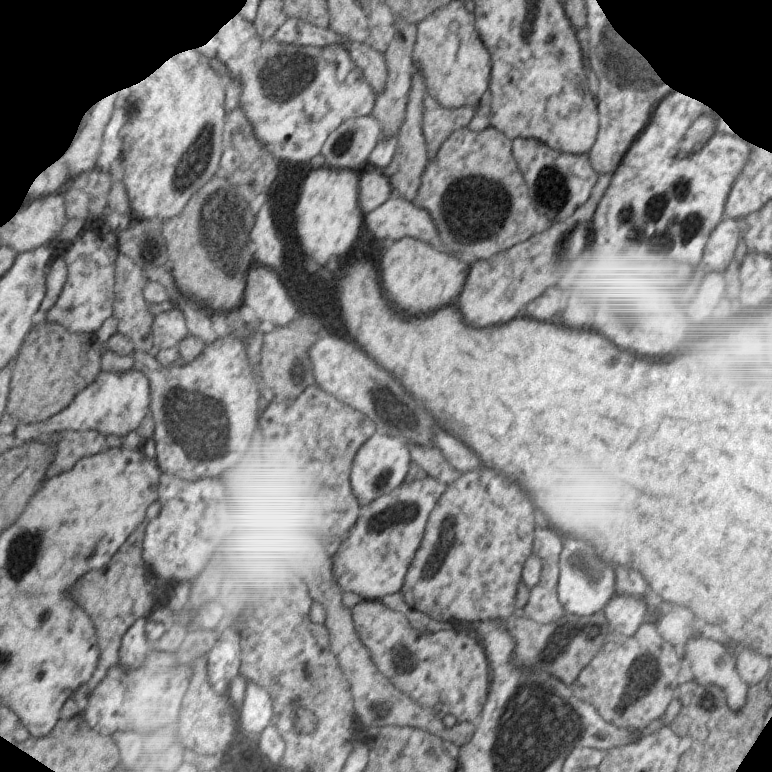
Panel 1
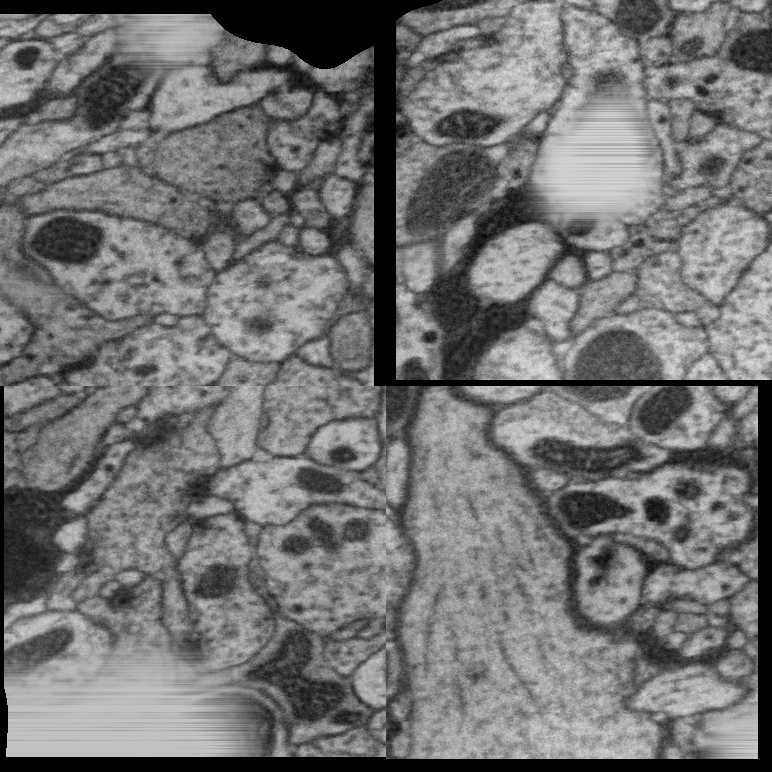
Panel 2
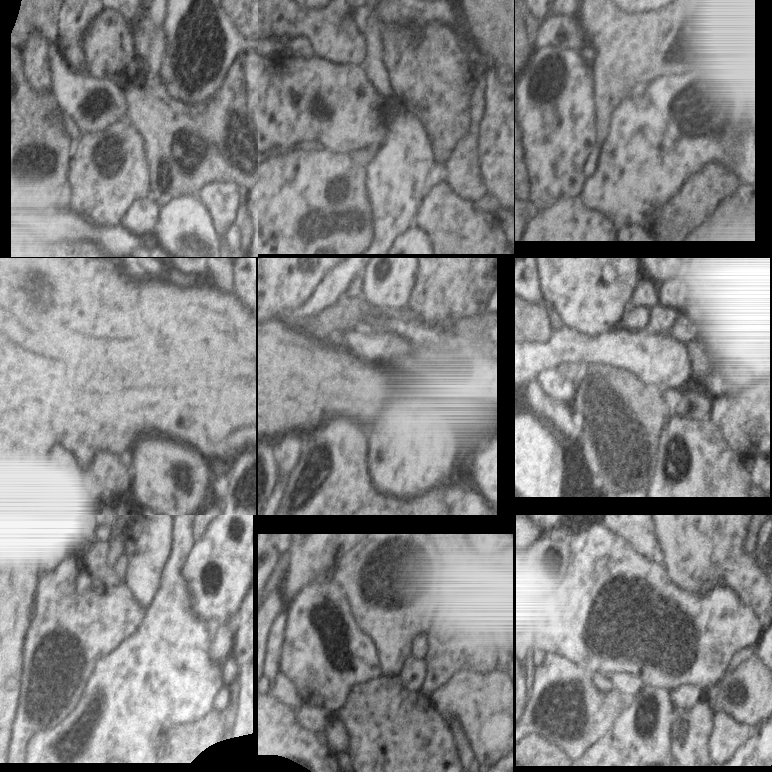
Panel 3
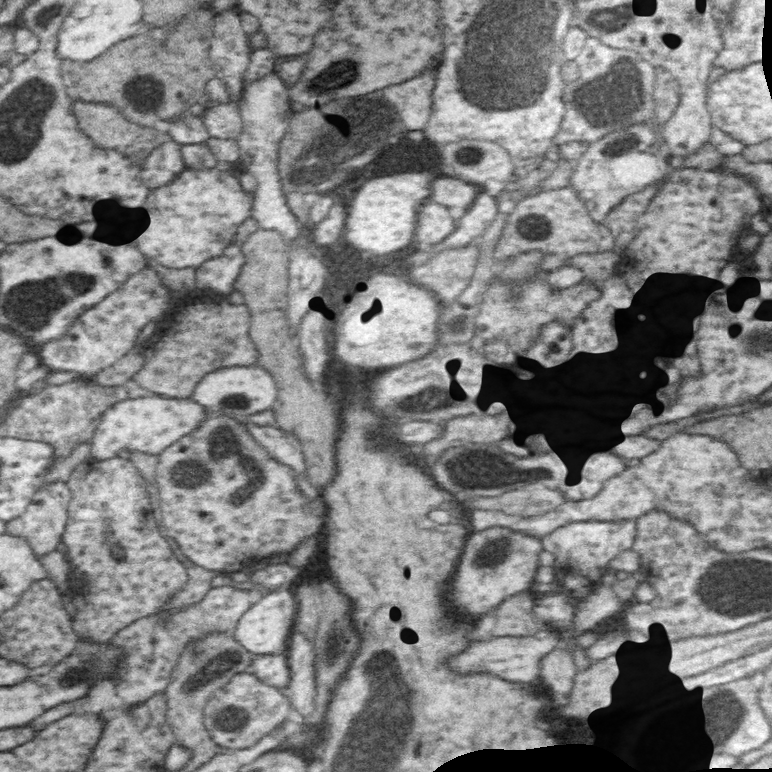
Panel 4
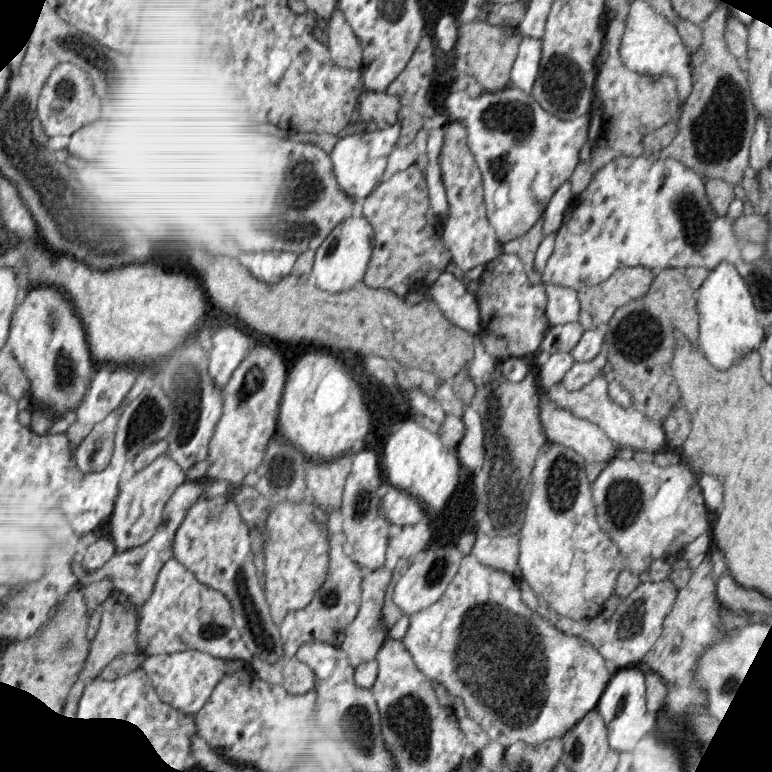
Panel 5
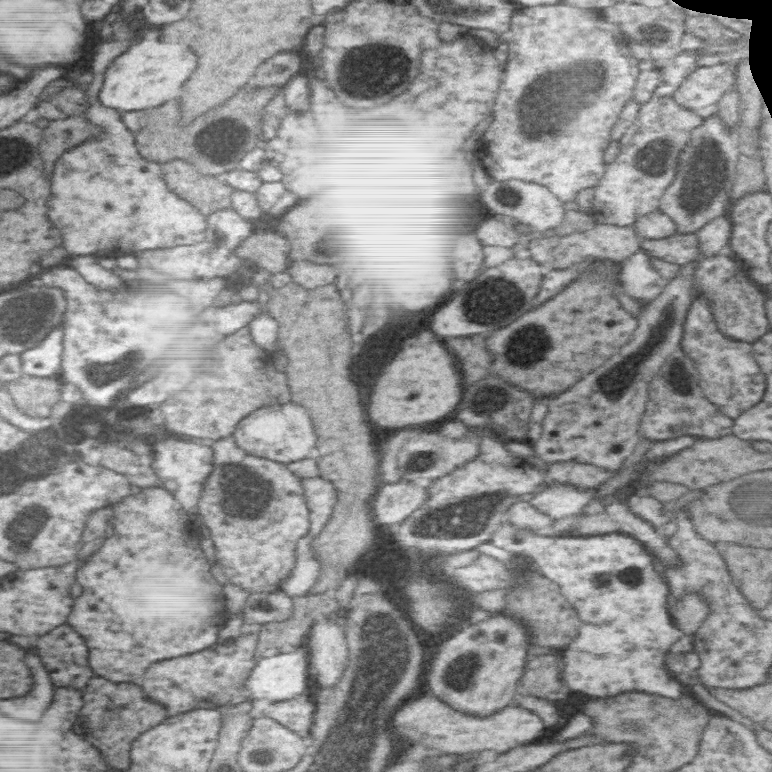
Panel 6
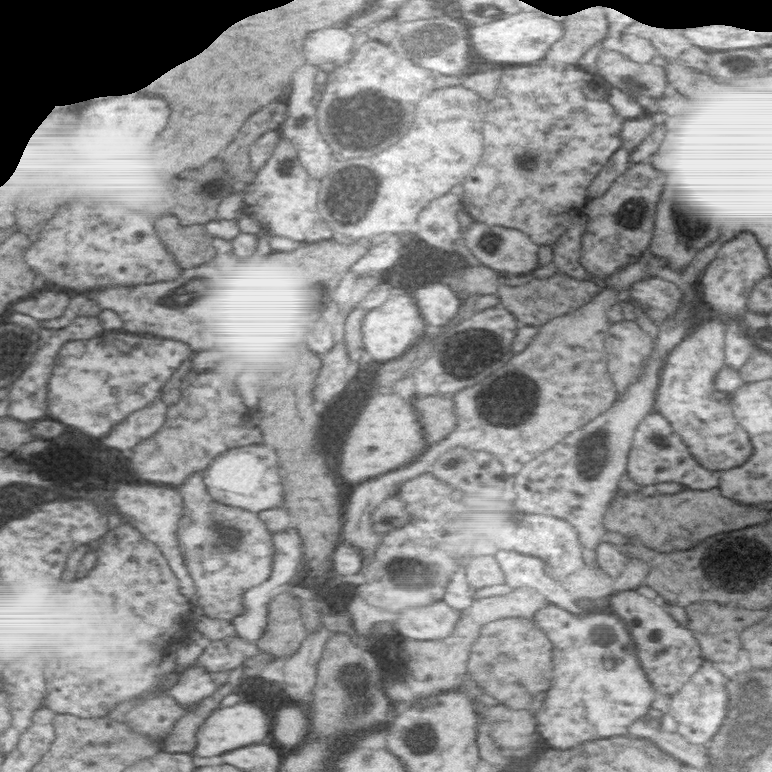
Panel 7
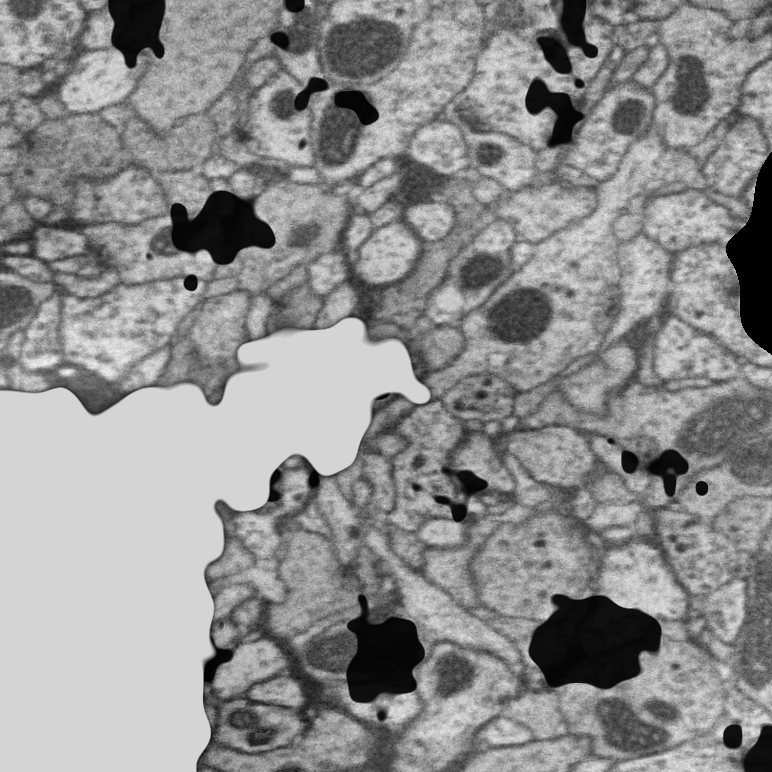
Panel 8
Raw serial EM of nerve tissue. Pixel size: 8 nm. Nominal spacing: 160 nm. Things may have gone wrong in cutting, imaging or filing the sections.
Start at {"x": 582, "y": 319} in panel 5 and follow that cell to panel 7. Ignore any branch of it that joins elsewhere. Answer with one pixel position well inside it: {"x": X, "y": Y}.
{"x": 191, "y": 248}

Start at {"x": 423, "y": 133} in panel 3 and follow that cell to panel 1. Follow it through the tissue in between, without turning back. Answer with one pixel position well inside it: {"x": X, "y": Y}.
{"x": 372, "y": 561}

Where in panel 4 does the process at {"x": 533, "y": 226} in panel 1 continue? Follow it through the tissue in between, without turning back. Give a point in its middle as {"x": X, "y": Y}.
{"x": 510, "y": 317}

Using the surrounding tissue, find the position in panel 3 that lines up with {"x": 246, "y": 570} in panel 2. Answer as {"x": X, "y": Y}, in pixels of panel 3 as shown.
{"x": 324, "y": 140}

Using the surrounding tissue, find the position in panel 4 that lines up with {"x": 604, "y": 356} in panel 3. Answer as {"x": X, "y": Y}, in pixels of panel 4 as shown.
{"x": 278, "y": 168}

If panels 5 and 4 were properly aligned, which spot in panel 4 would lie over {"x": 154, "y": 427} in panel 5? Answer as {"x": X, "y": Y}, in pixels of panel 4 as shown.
{"x": 476, "y": 467}

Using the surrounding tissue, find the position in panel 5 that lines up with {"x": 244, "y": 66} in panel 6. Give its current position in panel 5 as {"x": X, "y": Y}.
{"x": 686, "y": 392}

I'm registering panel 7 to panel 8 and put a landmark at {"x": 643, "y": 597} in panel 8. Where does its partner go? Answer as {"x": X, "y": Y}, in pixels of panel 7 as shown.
{"x": 610, "y": 691}

